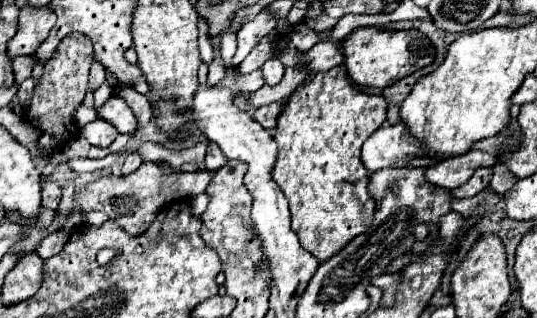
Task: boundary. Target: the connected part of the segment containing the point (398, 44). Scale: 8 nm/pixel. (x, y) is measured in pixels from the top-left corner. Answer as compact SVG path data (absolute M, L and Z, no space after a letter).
M361 27L361 29L355 29L347 39L345 39L345 45L343 45L343 53L345 53L345 65L347 65L347 73L349 77L361 85L361 87L389 87L391 81L395 81L403 69L403 75L405 75L405 69L409 69L409 75L417 69L423 69L427 65L431 65L435 61L435 47L433 43L429 41L427 35L411 29L411 31L385 31L385 29L375 29L375 27Z

